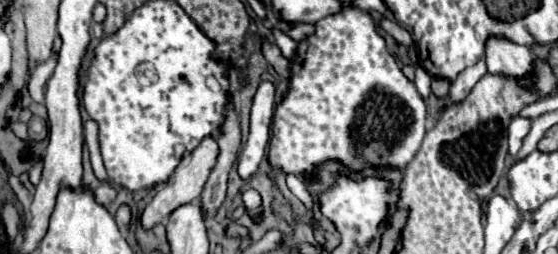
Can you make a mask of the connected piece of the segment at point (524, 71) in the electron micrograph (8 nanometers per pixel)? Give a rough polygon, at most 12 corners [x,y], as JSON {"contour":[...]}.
{"contour":[[489,39],[491,75],[513,77],[539,93],[535,55],[507,39]]}

